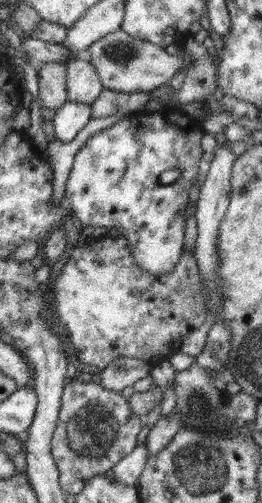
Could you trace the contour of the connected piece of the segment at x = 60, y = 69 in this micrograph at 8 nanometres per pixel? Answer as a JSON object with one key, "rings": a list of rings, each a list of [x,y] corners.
{"rings":[[[66,61],[39,64],[39,96],[40,105],[57,110],[68,102],[66,87]]]}

